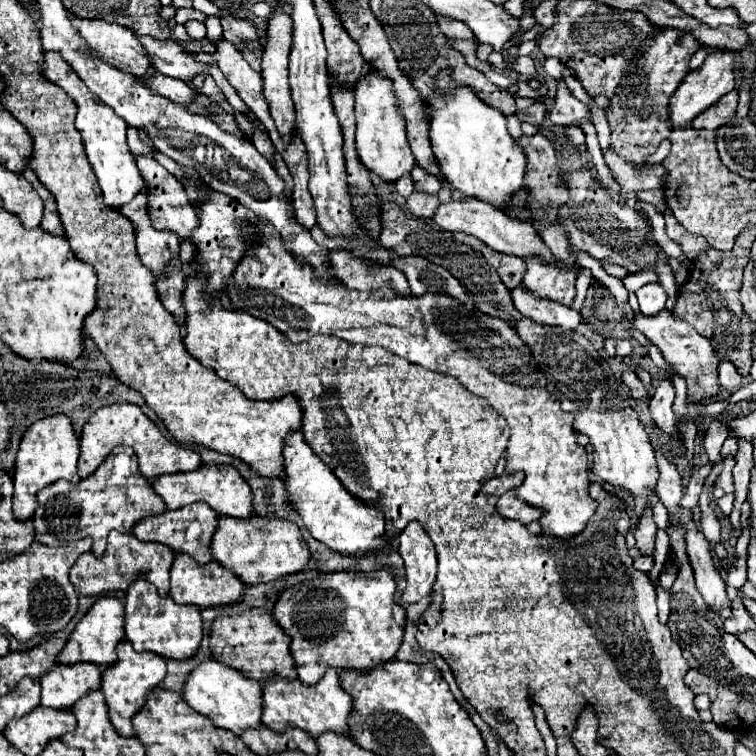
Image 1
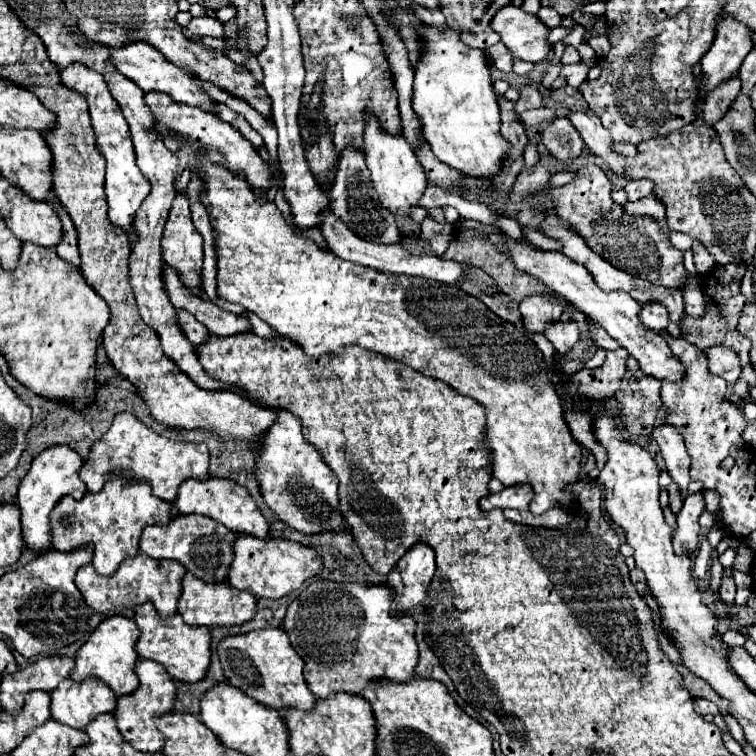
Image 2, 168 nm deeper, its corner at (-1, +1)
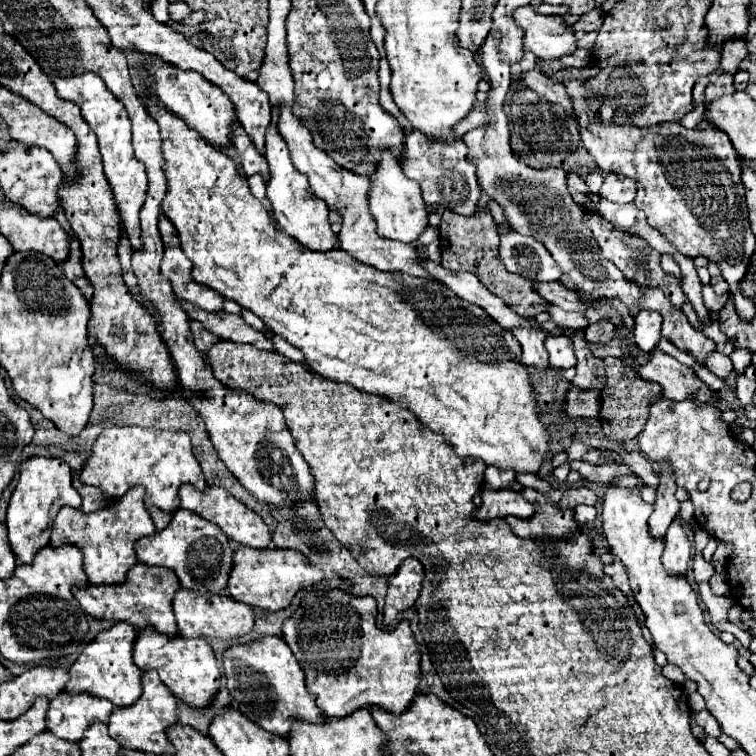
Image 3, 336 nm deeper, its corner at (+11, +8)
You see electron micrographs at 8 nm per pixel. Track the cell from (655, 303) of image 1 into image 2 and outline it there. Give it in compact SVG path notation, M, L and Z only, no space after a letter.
M648 303L646 307L642 307L640 321L642 321L642 325L644 325L648 331L658 333L658 335L664 333L666 327L668 327L668 323L670 323L668 311L666 311L662 305L658 305L658 303Z

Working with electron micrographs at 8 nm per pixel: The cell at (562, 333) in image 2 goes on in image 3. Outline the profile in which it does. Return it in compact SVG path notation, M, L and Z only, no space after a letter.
M548 334L546 340L546 350L550 354L550 364L556 368L570 368L576 364L576 356L574 356L574 348L572 348L572 340L568 336L552 336Z

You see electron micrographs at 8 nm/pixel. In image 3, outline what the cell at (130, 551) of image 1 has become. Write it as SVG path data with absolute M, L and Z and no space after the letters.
M136 562L122 584L88 584L86 588L74 588L74 598L80 602L86 614L94 618L108 618L108 620L124 620L136 628L154 626L160 634L176 636L176 618L172 612L172 598L174 592L180 588L180 580L176 580L176 574L170 568L162 566L148 566L142 562Z

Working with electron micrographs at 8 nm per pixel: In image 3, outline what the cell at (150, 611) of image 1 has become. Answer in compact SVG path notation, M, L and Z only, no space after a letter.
M142 628L134 642L134 662L142 670L158 670L160 680L172 690L172 694L196 708L208 706L220 686L220 666L204 638L188 640L184 636L162 636L154 628Z

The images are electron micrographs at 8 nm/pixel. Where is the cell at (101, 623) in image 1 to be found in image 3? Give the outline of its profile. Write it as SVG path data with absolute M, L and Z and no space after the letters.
M116 622L112 628L98 632L96 638L84 646L82 654L72 664L66 690L72 694L90 692L96 696L104 696L116 706L134 704L140 696L140 668L136 668L132 660L134 638L136 630L128 622Z

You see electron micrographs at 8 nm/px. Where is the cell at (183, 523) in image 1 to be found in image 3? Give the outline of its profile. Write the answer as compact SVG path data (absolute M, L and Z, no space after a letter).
M178 510L164 530L138 540L136 556L140 562L150 566L172 568L184 588L202 594L226 594L228 572L232 570L230 540L224 536L224 532L220 532L220 528L216 528L216 524L210 524L194 512Z

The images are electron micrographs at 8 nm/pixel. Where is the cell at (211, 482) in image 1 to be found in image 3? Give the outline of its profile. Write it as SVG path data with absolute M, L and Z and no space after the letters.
M182 484L180 490L178 490L178 496L180 496L180 508L196 512L202 518L214 522L216 526L220 526L220 530L230 540L234 540L234 542L238 542L242 546L250 546L250 548L266 548L270 544L270 530L262 522L262 518L256 512L252 512L250 508L246 508L242 502L238 502L226 488L208 486L204 490L198 490L192 484Z

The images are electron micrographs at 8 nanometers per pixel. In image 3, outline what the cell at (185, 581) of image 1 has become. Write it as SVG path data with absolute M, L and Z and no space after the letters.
M180 588L174 596L174 614L178 622L178 634L184 638L222 638L222 640L232 640L238 636L244 636L252 630L254 624L254 612L248 604L236 602L230 596L204 596L200 592L192 592L188 588Z

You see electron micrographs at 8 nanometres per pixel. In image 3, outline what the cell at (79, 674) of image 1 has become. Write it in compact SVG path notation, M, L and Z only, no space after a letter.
M60 692L50 700L46 714L46 728L64 740L78 742L84 736L84 730L94 720L108 722L114 704L110 700L92 696L88 692L70 694Z

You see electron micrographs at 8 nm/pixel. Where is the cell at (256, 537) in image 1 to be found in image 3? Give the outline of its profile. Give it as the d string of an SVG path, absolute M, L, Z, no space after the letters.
M240 548L232 556L232 572L228 578L228 594L234 600L240 600L248 606L258 606L264 610L282 610L290 604L292 596L304 588L310 586L318 580L324 578L324 574L308 562L308 558L298 552L298 550L282 550L282 548L266 548L266 550L256 550L256 548Z

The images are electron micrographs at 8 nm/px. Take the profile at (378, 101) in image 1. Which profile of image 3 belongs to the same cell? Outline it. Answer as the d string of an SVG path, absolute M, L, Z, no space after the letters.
M382 150L380 162L374 168L374 174L370 174L370 194L368 194L368 206L370 214L376 220L378 234L384 238L400 240L400 242L414 242L424 226L428 224L428 212L424 210L424 200L420 194L420 186L406 178L400 172L400 164L392 150Z

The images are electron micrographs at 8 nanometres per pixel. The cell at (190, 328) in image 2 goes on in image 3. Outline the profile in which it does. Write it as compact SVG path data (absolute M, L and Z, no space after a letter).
M190 320L190 332L194 336L196 350L200 350L200 352L204 352L204 348L208 348L208 344L212 344L212 340L220 340L214 334L210 334L202 324L198 324L198 320Z

